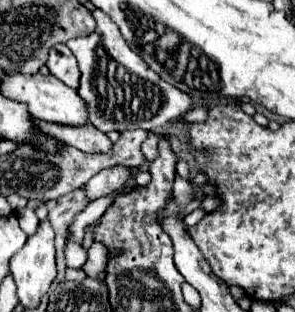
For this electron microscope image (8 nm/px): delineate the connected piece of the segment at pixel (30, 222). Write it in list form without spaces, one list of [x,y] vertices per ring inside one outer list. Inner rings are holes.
[[[24,208],[22,212],[17,214],[17,218],[19,221],[20,228],[26,232],[26,234],[34,234],[36,232],[36,228],[38,228],[38,218],[36,218],[36,212],[34,212],[34,208]]]

